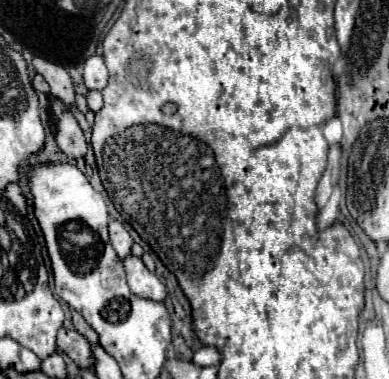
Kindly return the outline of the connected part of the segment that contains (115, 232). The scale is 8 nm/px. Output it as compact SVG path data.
M110 221L110 241L114 251L118 253L120 259L130 255L130 247L132 247L132 237L130 233L124 229L124 225L120 221Z

